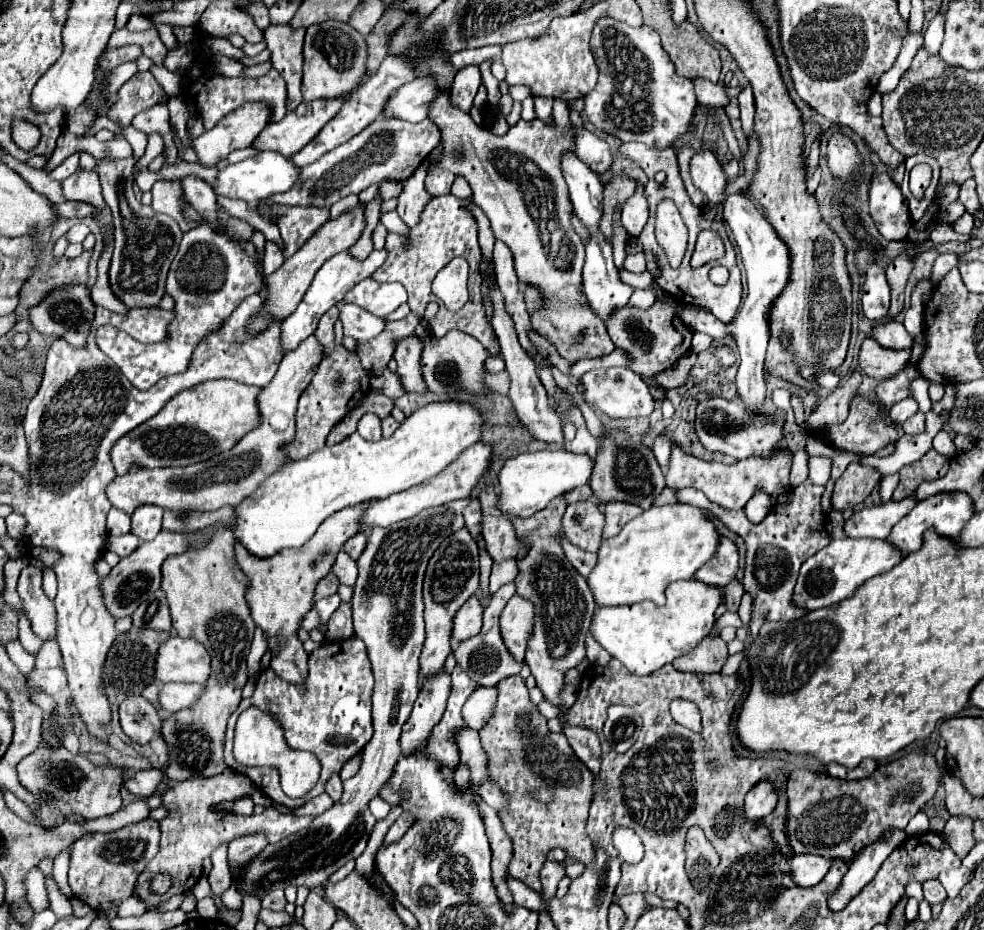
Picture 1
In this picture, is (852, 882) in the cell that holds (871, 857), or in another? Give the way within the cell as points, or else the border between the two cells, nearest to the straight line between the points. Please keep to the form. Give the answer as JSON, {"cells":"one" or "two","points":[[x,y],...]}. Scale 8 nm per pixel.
{"cells":"one","points":[[862,868]]}

